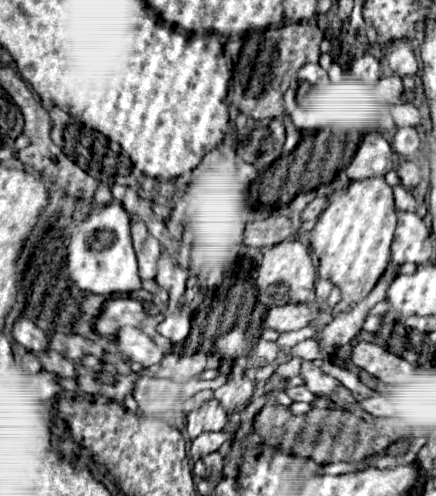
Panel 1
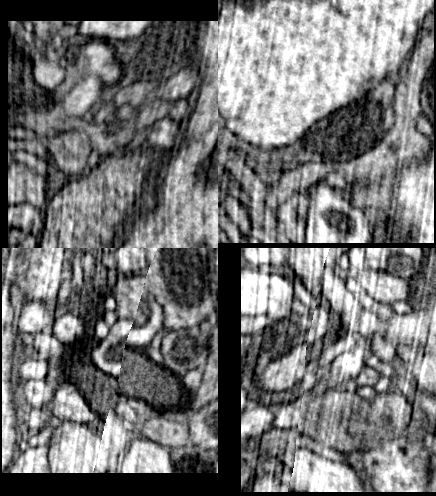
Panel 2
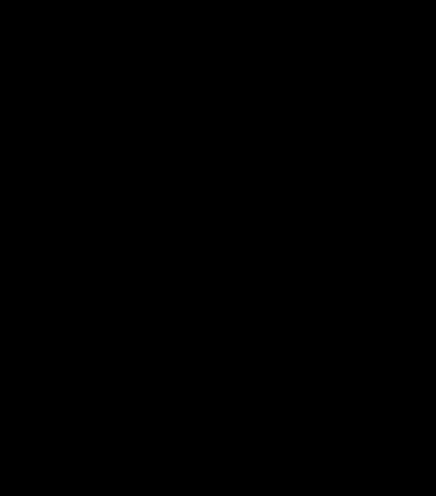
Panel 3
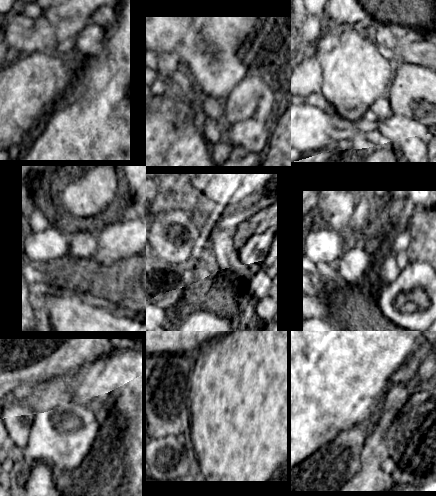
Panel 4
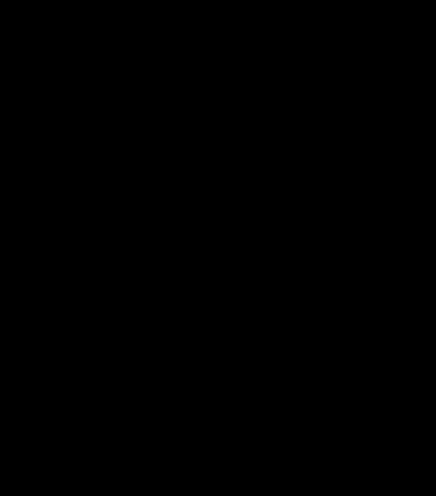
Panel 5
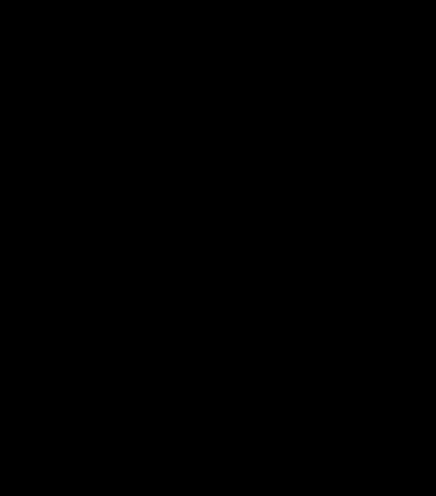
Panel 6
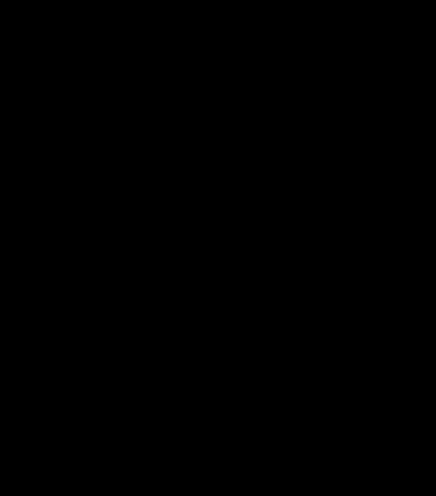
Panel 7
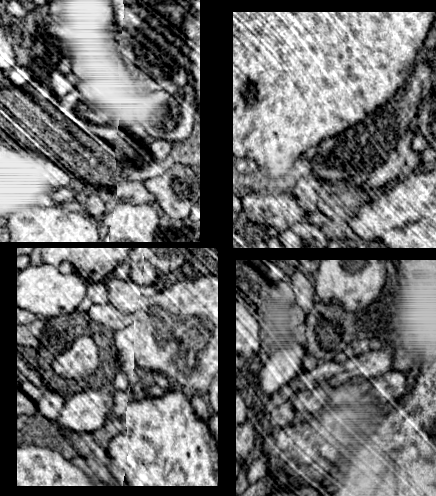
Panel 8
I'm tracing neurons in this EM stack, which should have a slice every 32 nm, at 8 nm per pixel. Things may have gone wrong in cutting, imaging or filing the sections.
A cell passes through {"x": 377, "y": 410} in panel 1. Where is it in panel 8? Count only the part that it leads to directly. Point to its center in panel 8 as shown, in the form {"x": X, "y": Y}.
{"x": 50, "y": 406}

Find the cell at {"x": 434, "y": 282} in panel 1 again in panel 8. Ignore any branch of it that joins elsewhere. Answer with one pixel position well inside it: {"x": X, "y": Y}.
{"x": 43, "y": 290}

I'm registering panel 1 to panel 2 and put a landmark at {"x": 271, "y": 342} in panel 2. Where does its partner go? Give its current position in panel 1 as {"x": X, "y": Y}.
{"x": 404, "y": 342}

